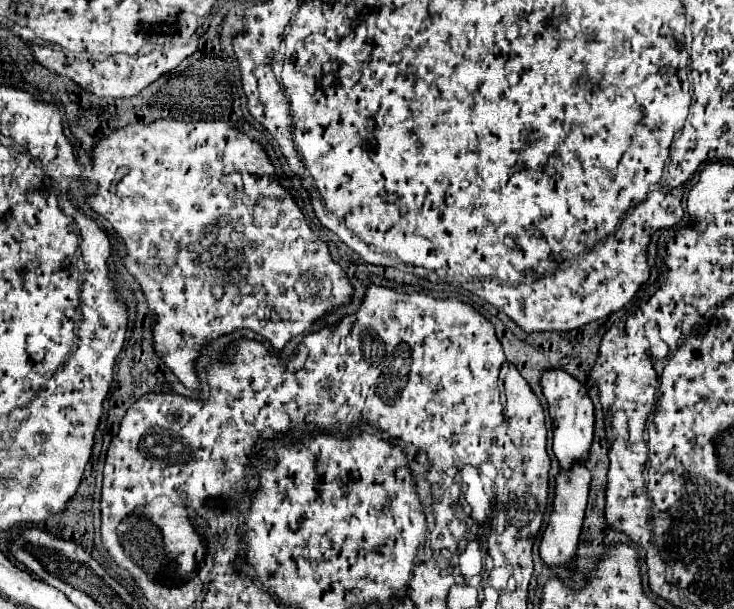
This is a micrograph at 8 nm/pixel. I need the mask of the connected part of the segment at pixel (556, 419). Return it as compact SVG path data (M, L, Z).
M544 370L542 374L542 394L548 400L548 412L554 426L554 454L562 468L568 466L568 462L584 460L592 442L594 434L594 406L588 396L588 390L584 384L580 384L574 376L570 376L566 370Z

